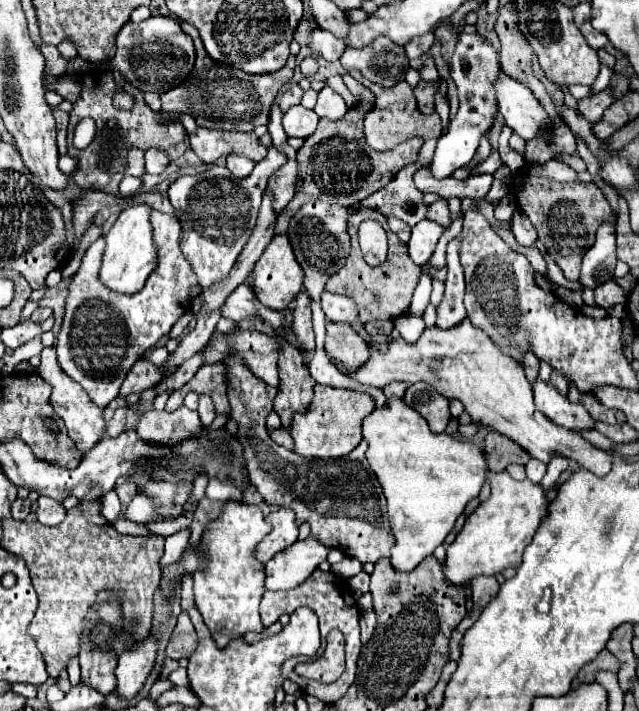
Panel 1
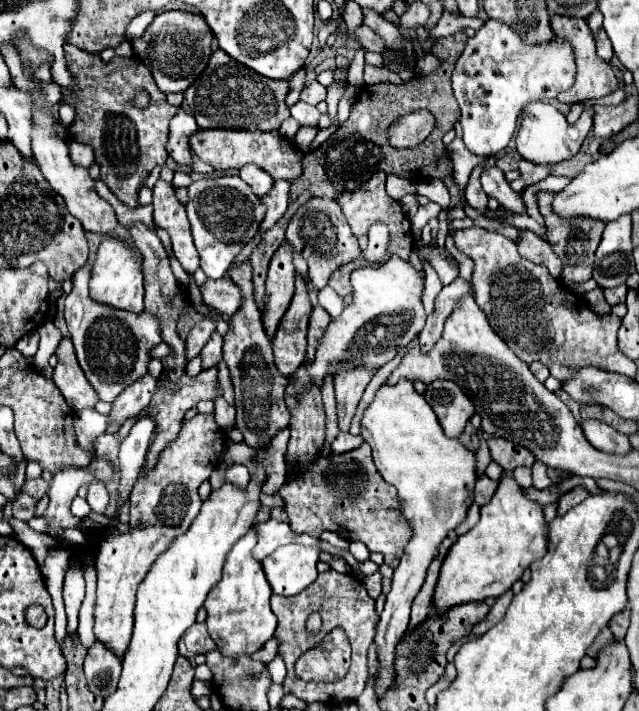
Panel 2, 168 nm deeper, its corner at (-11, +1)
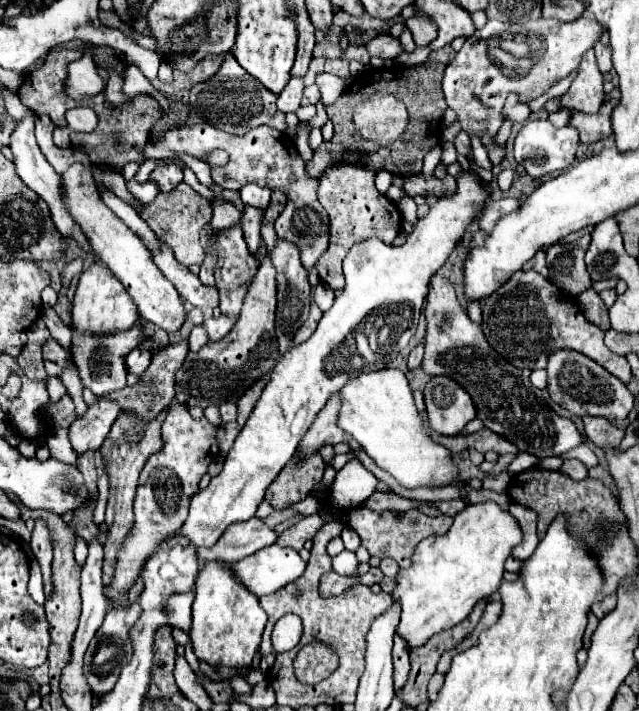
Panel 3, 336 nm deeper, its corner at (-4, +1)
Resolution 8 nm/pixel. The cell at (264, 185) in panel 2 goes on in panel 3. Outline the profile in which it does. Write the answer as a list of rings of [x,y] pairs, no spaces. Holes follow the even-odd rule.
[[[247,184],[247,186],[241,188],[241,200],[243,200],[245,206],[267,210],[269,196],[271,196],[271,190],[269,188],[261,188],[257,184]]]

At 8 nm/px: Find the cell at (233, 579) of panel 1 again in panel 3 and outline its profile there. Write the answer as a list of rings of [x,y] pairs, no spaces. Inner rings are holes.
[[[205,562],[199,570],[195,584],[193,602],[193,622],[189,630],[191,648],[197,660],[209,666],[241,668],[251,666],[251,660],[261,644],[261,634],[267,622],[265,610],[259,606],[257,596],[253,596],[227,568],[225,562]]]

